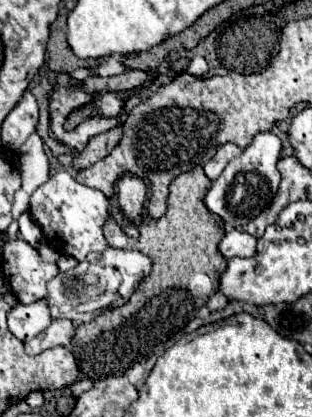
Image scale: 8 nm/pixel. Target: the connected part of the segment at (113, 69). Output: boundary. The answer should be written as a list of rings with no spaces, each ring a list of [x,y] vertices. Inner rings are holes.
[[[114,58],[90,69],[92,72],[95,72],[95,74],[101,77],[118,75],[127,70],[120,59]]]

